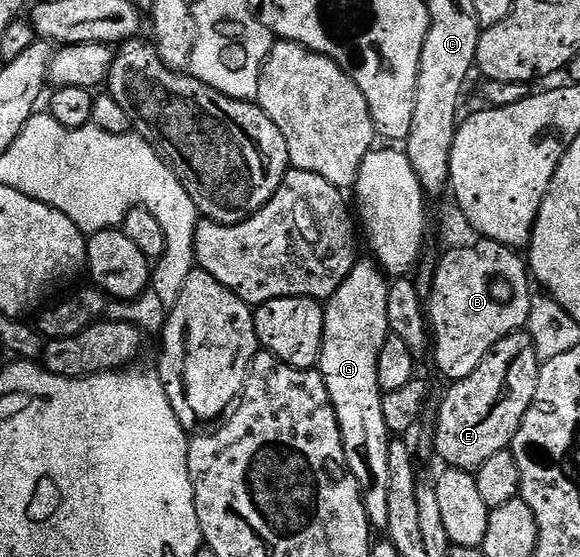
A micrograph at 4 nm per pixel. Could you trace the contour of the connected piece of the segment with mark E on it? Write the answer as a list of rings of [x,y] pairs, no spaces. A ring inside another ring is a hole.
[[[518,332],[499,340],[471,376],[452,383],[441,398],[437,427],[433,430],[433,446],[444,465],[476,472],[495,452],[510,449],[527,408],[531,408],[531,400],[535,400],[540,371],[533,341],[528,333]]]

